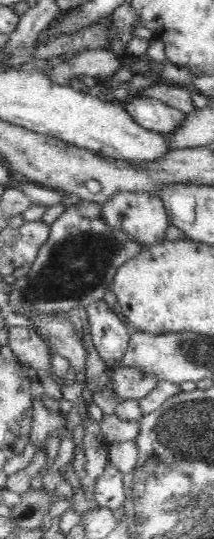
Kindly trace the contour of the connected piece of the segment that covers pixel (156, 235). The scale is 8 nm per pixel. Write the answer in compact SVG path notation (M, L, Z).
M127 191L127 193L113 195L109 201L103 203L100 217L109 229L117 229L137 239L142 244L142 251L149 249L151 245L159 245L165 241L167 228L171 226L163 200L158 195L149 192Z

